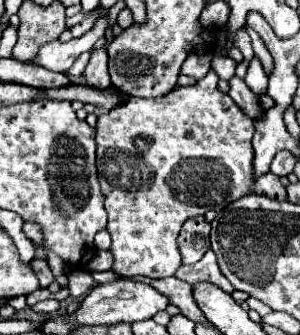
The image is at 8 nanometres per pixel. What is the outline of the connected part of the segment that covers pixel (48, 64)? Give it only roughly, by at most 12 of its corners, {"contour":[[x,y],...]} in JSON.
{"contour":[[108,19],[80,39],[46,43],[34,63],[50,71],[68,71],[84,51],[104,37]]}

